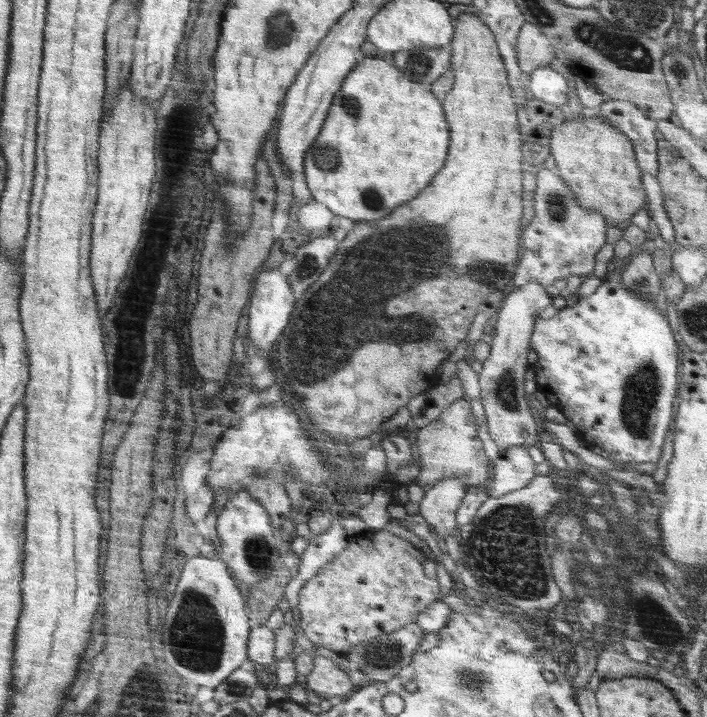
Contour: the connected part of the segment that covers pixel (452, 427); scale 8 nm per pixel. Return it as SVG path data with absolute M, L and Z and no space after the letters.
M466 398L456 400L448 409L445 409L439 420L420 428L417 434L417 460L420 460L420 472L413 483L422 490L430 490L434 484L444 478L459 478L464 484L482 484L488 472L488 456L482 450L480 438L476 438L474 418L470 404Z

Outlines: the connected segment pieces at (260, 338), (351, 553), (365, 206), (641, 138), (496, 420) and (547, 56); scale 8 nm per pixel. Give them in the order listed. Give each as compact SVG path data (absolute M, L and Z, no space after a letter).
M280 268L266 270L258 274L258 281L254 285L254 297L250 303L248 319L248 336L262 354L268 354L268 350L278 340L278 334L282 334L288 327L290 314L293 314L292 306L295 306L297 298L294 297L293 286L290 286L288 277L281 274Z
M383 529L368 531L365 534L350 538L348 547L340 551L330 564L323 566L303 584L299 592L300 621L292 625L284 625L275 632L275 662L291 654L292 634L300 630L310 642L323 646L338 654L346 654L358 643L377 639L407 624L416 622L416 617L428 608L429 604L438 600L438 580L436 580L436 562L424 560L416 562L404 548L410 544L406 539L395 536Z
M381 54L376 57L359 57L357 66L349 72L349 76L345 79L341 90L335 94L329 116L325 119L322 131L305 155L304 175L308 188L313 199L316 202L322 203L326 208L329 208L337 217L345 216L354 222L356 222L356 220L380 220L380 218L388 216L394 208L398 208L398 206L402 206L404 202L408 202L408 200L412 200L414 196L418 196L418 192L430 184L432 176L444 166L446 152L448 152L448 136L450 136L448 124L446 124L446 120L444 120L442 106L440 106L440 102L436 100L434 94L430 94L426 88L422 88L422 86L410 82L410 78L406 78L405 73L402 72L400 68L390 66L390 64L384 62Z
M609 99L596 108L596 114L629 137L642 172L649 172L657 178L659 160L657 139L654 136L657 121L648 118L637 106L624 100Z
M532 281L524 287L507 291L503 306L494 317L494 333L489 338L490 354L480 364L480 373L477 375L481 390L480 399L486 411L488 432L501 449L514 446L530 447L536 442L538 436L536 420L528 410L522 382L528 369L526 354L530 336L533 336L534 328L537 326L540 310L550 305L552 306L552 294L548 294L542 286L538 286L538 282Z
M525 22L517 36L517 64L525 74L526 81L537 68L549 67L551 60L557 56L552 41L536 25Z

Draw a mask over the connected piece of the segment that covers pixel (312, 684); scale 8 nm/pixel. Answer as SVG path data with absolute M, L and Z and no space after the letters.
M318 654L314 655L313 663L314 668L306 677L306 688L326 699L332 696L345 698L352 693L354 685L349 676L332 660Z

